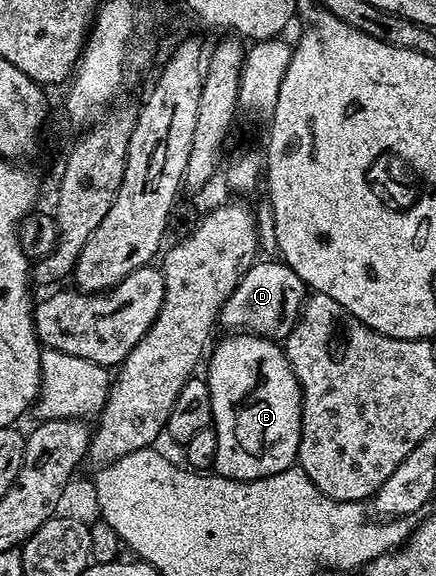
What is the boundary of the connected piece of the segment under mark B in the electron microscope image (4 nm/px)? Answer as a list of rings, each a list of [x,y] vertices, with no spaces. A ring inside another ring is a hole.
[[[237,332],[225,337],[218,345],[214,345],[207,360],[209,368],[205,372],[208,392],[211,394],[212,425],[219,443],[214,471],[221,478],[253,482],[292,469],[297,461],[302,432],[301,386],[284,349],[274,339],[261,338],[248,332]]]

